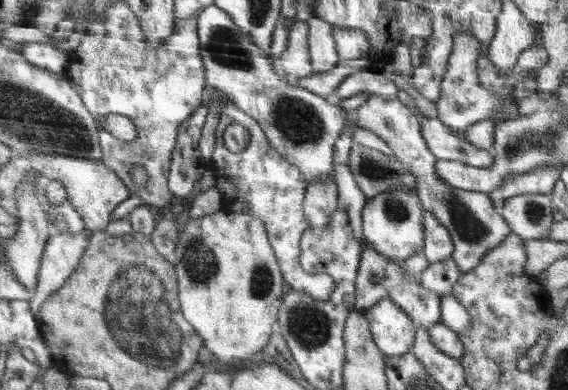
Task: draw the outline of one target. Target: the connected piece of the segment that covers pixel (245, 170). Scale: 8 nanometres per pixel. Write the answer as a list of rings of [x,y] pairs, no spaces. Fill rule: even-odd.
[[[231,101],[219,108],[215,138],[215,150],[209,166],[216,178],[215,188],[221,194],[221,210],[229,213],[249,213],[259,218],[263,222],[284,281],[294,290],[308,293],[317,300],[328,299],[333,292],[334,281],[320,273],[309,274],[300,265],[300,241],[310,226],[302,207],[307,192],[303,174],[271,146],[255,118],[245,114]],[[232,124],[245,127],[250,134],[249,145],[239,153],[230,152],[223,143],[223,133]]]

